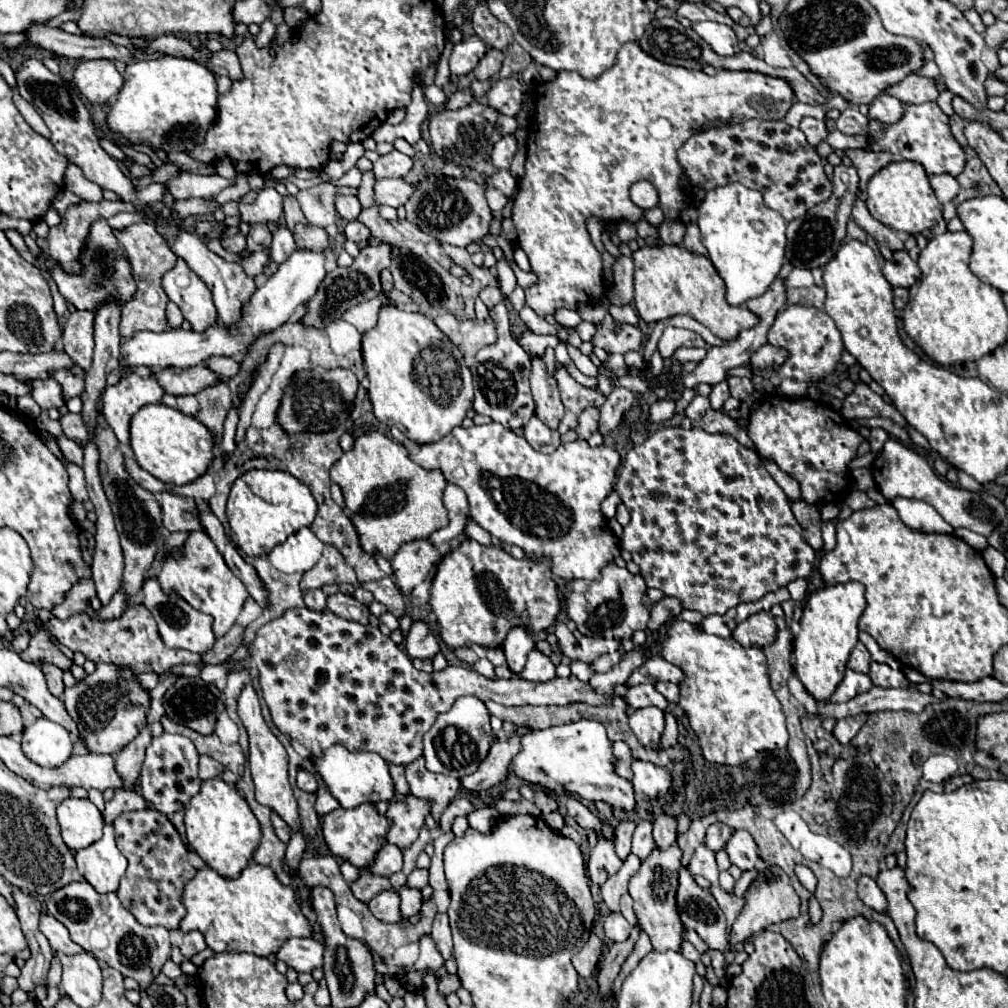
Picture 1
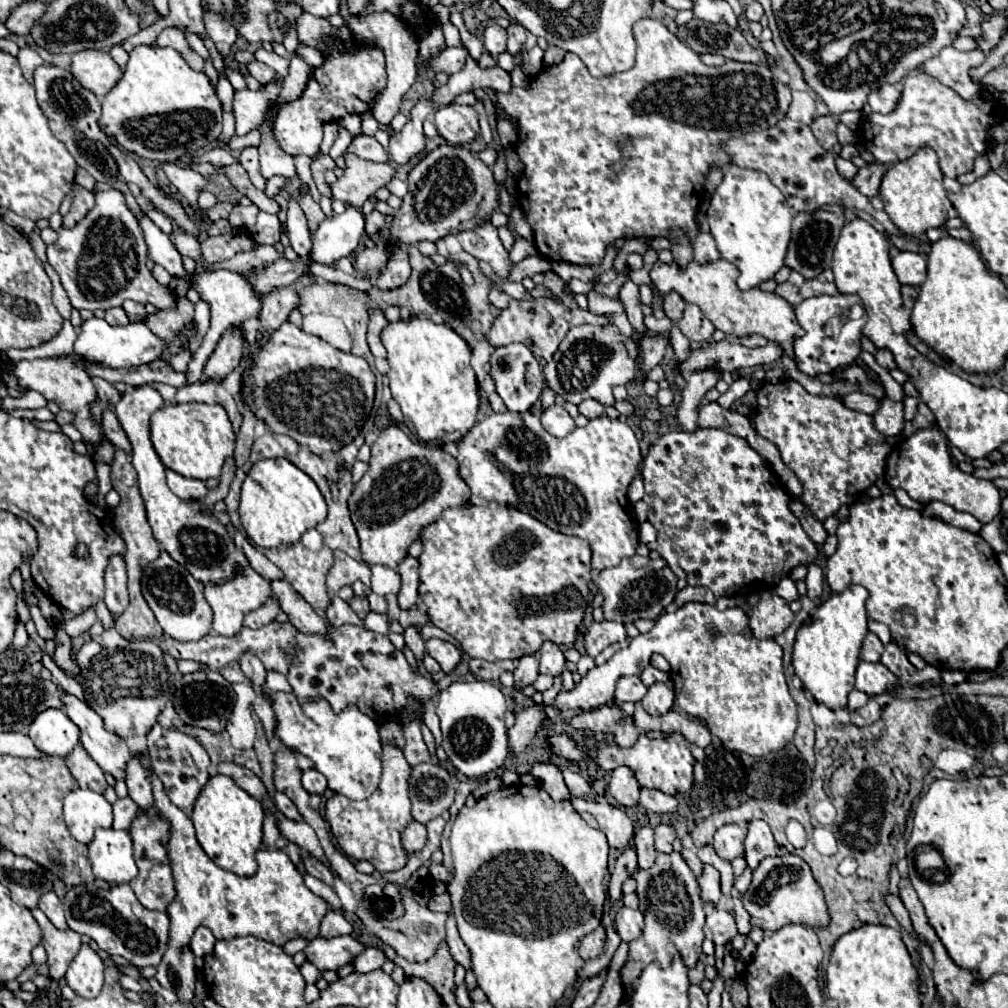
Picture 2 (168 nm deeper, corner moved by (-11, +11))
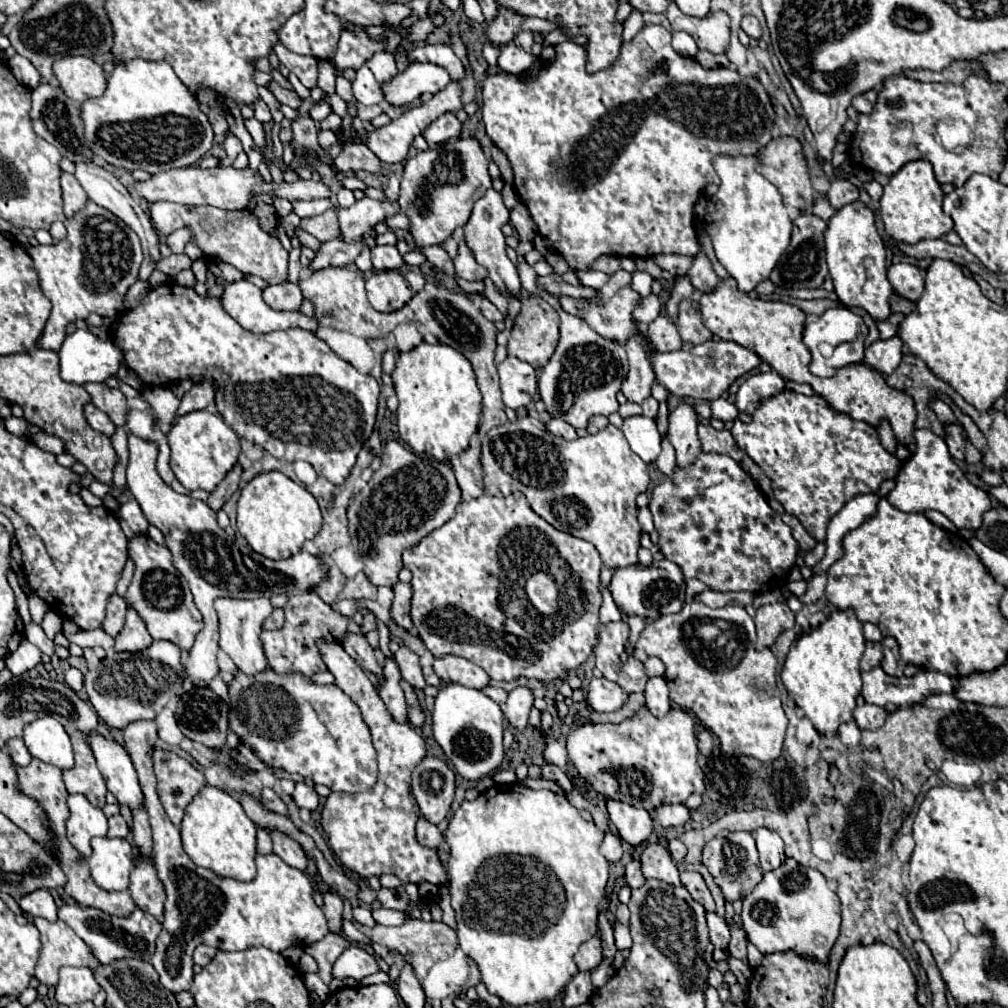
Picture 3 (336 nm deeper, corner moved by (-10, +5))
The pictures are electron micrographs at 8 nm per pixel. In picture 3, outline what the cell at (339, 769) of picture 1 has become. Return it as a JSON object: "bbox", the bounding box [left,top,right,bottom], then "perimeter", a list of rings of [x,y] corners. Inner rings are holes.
{"bbox":[229,670,379,794],"perimeter":[[[273,670],[257,676],[237,672],[229,686],[229,696],[229,728],[247,740],[265,762],[287,772],[297,772],[305,780],[337,792],[357,794],[373,790],[379,766],[371,730],[361,718],[359,706],[335,684],[317,686],[309,684],[303,674],[283,678],[275,676]],[[247,694],[253,694],[249,702]]]}

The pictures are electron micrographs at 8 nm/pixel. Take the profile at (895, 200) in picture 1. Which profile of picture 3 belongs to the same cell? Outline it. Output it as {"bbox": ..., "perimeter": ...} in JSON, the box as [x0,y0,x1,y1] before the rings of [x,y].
{"bbox":[879,160,953,244],"perimeter":[[[927,160],[907,162],[897,174],[891,176],[889,184],[883,188],[883,196],[879,202],[881,220],[885,224],[885,232],[889,238],[899,242],[917,244],[925,238],[943,238],[949,230],[953,230],[953,220],[941,208],[943,190],[933,174],[933,166]]]}

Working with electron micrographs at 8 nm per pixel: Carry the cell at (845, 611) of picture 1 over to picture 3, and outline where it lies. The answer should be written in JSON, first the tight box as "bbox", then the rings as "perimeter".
{"bbox":[781,608,863,732],"perimeter":[[[853,608],[831,612],[821,626],[809,634],[803,634],[791,644],[781,670],[781,680],[787,692],[795,698],[797,706],[803,708],[805,716],[813,722],[817,732],[837,732],[839,724],[853,720],[851,712],[855,708],[855,698],[861,692],[859,660],[863,650],[863,624],[857,620]]]}

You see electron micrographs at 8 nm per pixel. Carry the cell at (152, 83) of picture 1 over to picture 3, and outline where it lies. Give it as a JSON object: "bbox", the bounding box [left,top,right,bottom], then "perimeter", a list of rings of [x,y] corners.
{"bbox":[83,60,213,174],"perimeter":[[[125,60],[115,64],[101,98],[91,98],[83,106],[85,136],[97,156],[125,170],[145,170],[151,174],[185,168],[199,162],[213,144],[213,128],[201,112],[197,96],[179,80],[169,62]]]}

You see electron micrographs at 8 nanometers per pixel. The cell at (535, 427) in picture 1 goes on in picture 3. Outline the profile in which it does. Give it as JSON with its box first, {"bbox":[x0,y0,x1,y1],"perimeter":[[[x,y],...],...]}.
{"bbox":[547,418,577,440],"perimeter":[[[551,418],[551,420],[547,422],[547,430],[549,430],[553,436],[565,438],[565,440],[573,440],[573,438],[577,438],[575,428],[573,428],[571,424],[567,424],[567,422],[563,422],[563,420],[559,420],[559,418]]]}

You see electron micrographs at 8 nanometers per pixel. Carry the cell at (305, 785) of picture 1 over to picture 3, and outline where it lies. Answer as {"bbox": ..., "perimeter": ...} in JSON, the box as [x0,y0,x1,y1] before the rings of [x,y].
{"bbox":[293,782,319,810],"perimeter":[[[297,782],[295,784],[295,792],[293,792],[293,800],[299,808],[309,808],[309,810],[315,810],[317,804],[319,804],[319,794],[307,786],[305,782]]]}

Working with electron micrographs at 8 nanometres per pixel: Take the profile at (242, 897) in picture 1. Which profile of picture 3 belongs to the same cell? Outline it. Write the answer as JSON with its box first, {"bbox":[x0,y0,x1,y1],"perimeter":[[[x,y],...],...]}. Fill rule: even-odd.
{"bbox":[123,720,329,994],"perimeter":[[[147,720],[147,722],[131,722],[131,726],[127,726],[123,730],[123,742],[125,742],[125,750],[129,752],[133,766],[139,774],[139,784],[145,796],[145,808],[149,814],[149,822],[153,828],[153,864],[157,868],[159,880],[165,886],[167,892],[167,902],[165,902],[165,920],[163,920],[163,932],[159,934],[159,942],[157,942],[157,950],[155,950],[155,958],[151,960],[153,968],[159,972],[159,980],[163,984],[165,990],[179,994],[183,990],[189,990],[193,984],[193,950],[199,944],[207,944],[223,951],[239,951],[247,946],[265,946],[273,952],[283,952],[289,946],[309,946],[317,940],[321,940],[329,928],[327,928],[327,918],[323,914],[323,908],[319,908],[313,900],[313,884],[309,880],[309,876],[289,864],[285,864],[277,854],[265,854],[265,856],[257,856],[257,876],[251,882],[239,882],[233,878],[221,878],[217,874],[213,874],[207,868],[199,868],[197,864],[193,864],[193,860],[185,854],[183,846],[181,846],[181,834],[179,828],[167,818],[167,812],[159,800],[157,794],[157,778],[153,772],[153,746],[157,742],[157,728],[155,722]],[[189,922],[211,922],[209,926],[203,926],[201,930],[195,930],[193,924]]]}

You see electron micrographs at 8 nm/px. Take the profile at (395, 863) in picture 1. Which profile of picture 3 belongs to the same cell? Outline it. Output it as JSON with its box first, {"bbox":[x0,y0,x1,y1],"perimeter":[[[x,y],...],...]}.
{"bbox":[417,816,443,848],"perimeter":[[[421,816],[419,822],[417,822],[417,842],[421,846],[425,846],[425,848],[437,848],[443,842],[443,834],[441,834],[441,830],[435,824],[427,822]]]}

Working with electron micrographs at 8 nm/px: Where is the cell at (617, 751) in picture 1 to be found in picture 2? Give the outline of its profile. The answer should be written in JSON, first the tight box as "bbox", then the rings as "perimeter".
{"bbox":[608,768,640,808],"perimeter":[[[616,768],[612,772],[608,792],[612,798],[622,804],[624,808],[636,808],[638,806],[638,796],[640,796],[640,786],[632,774],[630,768]]]}

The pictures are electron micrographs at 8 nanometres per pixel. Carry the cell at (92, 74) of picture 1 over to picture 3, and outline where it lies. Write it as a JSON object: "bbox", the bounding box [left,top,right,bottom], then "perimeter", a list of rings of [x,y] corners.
{"bbox":[53,56,107,104],"perimeter":[[[67,56],[53,64],[55,76],[65,94],[83,104],[89,98],[99,98],[107,88],[107,74],[89,56]]]}

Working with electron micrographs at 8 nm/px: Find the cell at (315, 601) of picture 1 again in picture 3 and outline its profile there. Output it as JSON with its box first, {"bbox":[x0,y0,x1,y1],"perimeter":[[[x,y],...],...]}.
{"bbox":[339,632,381,676],"perimeter":[[[345,632],[345,636],[339,640],[341,646],[345,648],[345,652],[355,658],[355,662],[359,662],[359,666],[363,666],[363,670],[375,674],[375,676],[381,676],[381,666],[377,664],[375,660],[375,654],[373,654],[373,648],[369,646],[365,634],[351,634],[351,632]]]}

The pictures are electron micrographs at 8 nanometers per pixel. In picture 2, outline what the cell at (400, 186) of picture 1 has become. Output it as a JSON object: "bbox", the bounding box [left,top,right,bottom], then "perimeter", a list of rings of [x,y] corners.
{"bbox":[328,154,394,208],"perimeter":[[[348,154],[344,176],[334,184],[328,184],[328,188],[336,200],[360,208],[376,192],[376,188],[384,186],[392,178],[394,168],[390,168],[388,164],[374,164]]]}

